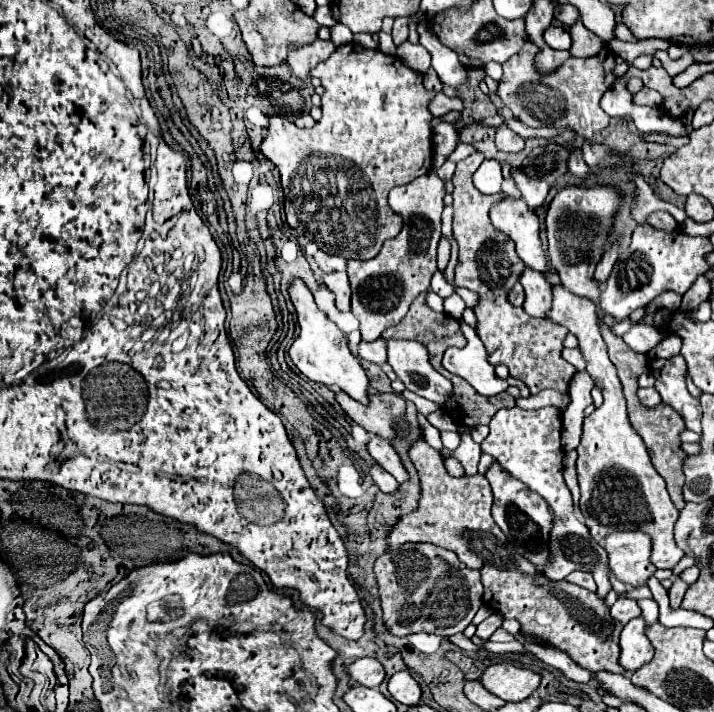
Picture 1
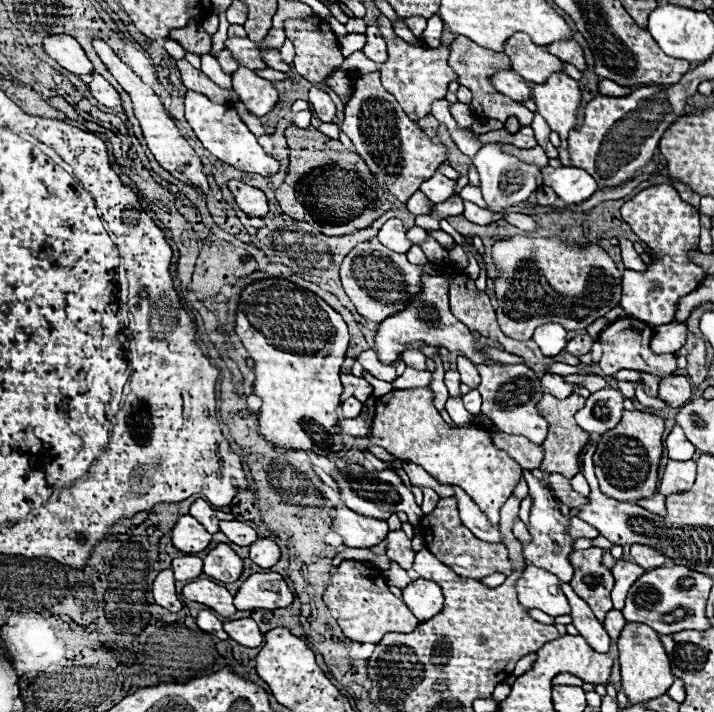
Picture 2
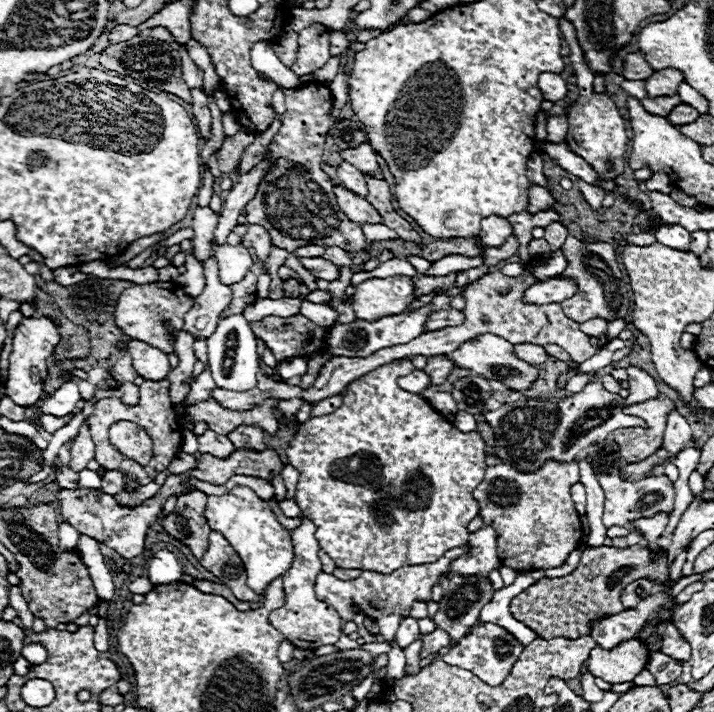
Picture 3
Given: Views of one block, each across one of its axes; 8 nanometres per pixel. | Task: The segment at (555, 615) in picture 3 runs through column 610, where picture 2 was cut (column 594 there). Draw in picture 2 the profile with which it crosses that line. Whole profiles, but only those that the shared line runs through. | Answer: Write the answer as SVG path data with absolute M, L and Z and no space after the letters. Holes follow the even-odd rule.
M596 546L570 554L570 562L574 566L574 578L570 586L582 600L588 602L600 622L604 622L604 616L612 610L610 592L614 584L614 576L602 564L602 558L604 550Z

